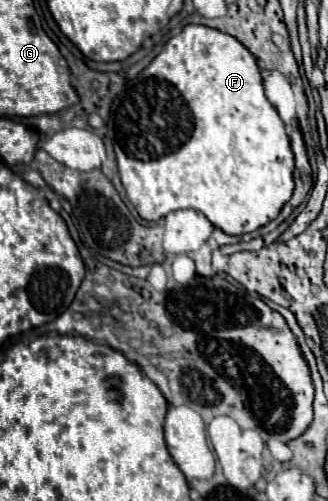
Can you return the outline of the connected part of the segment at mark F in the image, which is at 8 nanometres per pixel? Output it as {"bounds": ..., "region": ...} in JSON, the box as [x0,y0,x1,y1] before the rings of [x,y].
{"bounds":[107,25,293,235],"region":[[[187,25],[187,27],[183,27],[183,31],[179,35],[169,39],[165,43],[163,51],[151,61],[151,65],[139,73],[139,77],[133,81],[131,87],[125,89],[125,99],[113,101],[111,119],[109,119],[107,127],[109,127],[109,137],[115,145],[119,177],[125,187],[127,199],[133,203],[133,207],[145,221],[157,221],[177,209],[195,209],[195,211],[201,211],[215,227],[219,227],[221,231],[227,231],[227,235],[243,235],[243,233],[251,233],[251,231],[267,225],[269,221],[273,221],[279,215],[279,211],[283,209],[283,205],[291,199],[293,151],[289,145],[289,137],[285,133],[285,125],[283,125],[277,109],[265,97],[263,77],[261,77],[261,71],[259,71],[257,61],[251,55],[251,51],[245,45],[241,45],[235,37],[231,37],[219,29],[211,29],[205,25]]]}

